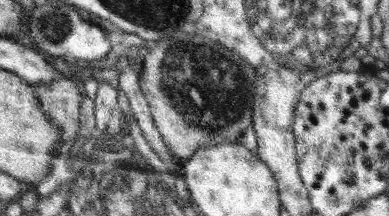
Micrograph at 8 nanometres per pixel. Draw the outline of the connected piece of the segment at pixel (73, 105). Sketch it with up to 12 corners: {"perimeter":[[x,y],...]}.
{"perimeter":[[61,75],[35,84],[41,109],[63,132],[80,130],[81,83]]}

